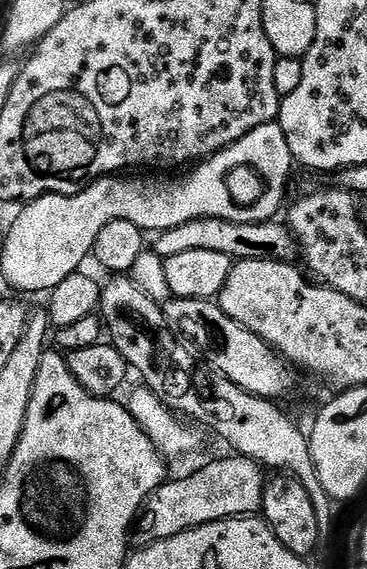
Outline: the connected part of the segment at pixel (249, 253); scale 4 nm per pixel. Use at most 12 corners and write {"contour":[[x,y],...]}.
{"contour":[[199,218],[155,235],[154,253],[222,252],[292,262],[296,239],[279,221]]}

